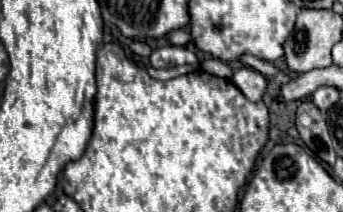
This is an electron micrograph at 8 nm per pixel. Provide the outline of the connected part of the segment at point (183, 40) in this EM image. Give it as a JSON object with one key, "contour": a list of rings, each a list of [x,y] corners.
{"contour":[[[175,30],[169,36],[167,36],[167,40],[176,46],[190,46],[192,45],[192,40],[189,32],[187,30]]]}

